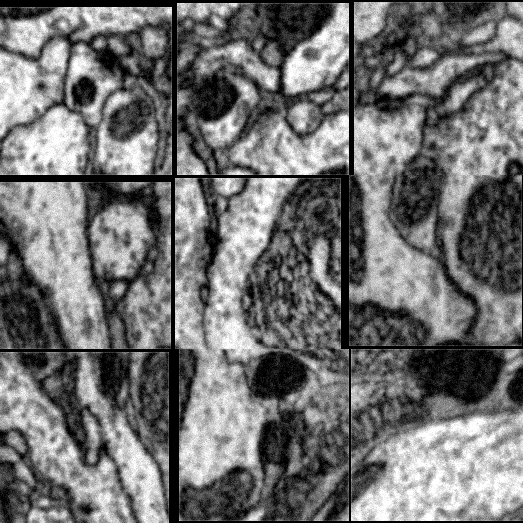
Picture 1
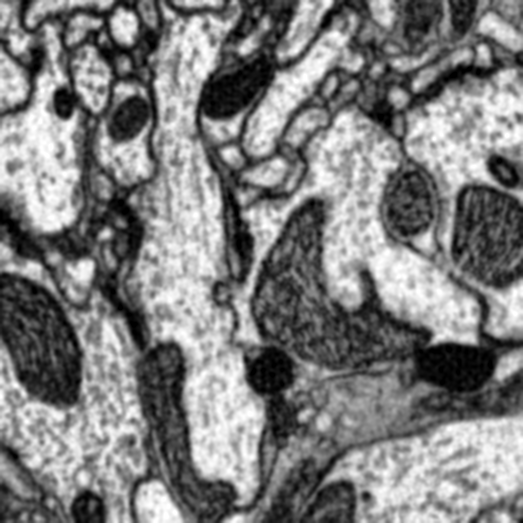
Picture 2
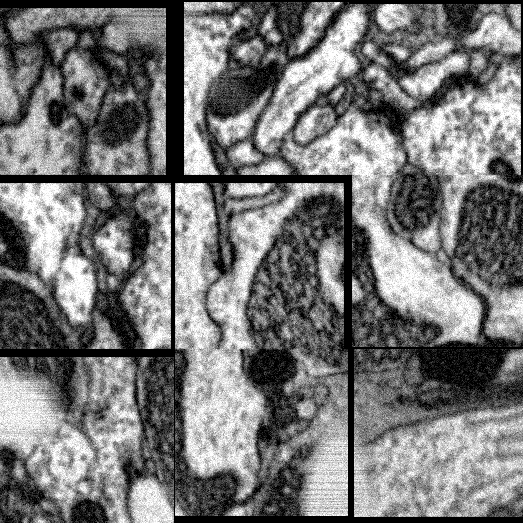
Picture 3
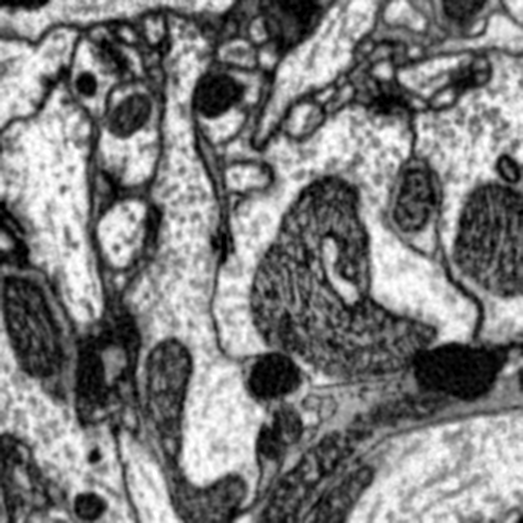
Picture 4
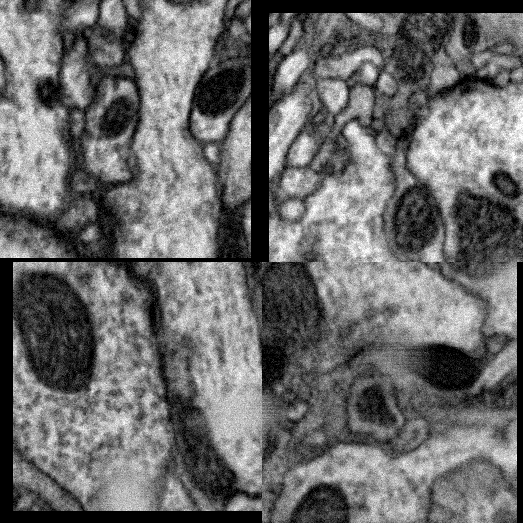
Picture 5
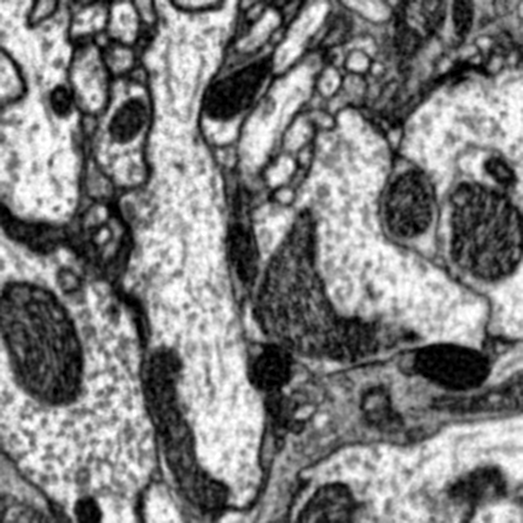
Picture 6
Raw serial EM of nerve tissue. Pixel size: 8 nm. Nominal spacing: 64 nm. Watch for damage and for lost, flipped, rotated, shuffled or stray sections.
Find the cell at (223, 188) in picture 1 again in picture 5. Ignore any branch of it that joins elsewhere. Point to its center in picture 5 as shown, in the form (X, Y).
(302, 184)

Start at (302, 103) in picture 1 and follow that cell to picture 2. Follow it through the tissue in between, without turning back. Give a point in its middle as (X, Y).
(305, 124)

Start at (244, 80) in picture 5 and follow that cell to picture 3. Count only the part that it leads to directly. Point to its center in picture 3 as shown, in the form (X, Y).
(239, 96)

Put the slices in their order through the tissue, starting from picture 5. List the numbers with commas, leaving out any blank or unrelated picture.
5, 6, 2, 3, 4, 1

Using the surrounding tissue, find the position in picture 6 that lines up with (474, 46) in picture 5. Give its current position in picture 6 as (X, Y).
(467, 33)

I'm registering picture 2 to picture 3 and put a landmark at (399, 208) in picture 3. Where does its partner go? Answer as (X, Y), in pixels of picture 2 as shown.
(396, 210)

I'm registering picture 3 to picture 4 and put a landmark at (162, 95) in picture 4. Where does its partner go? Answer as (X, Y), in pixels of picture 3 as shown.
(153, 103)

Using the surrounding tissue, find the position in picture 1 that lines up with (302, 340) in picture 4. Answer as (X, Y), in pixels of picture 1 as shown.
(294, 343)

